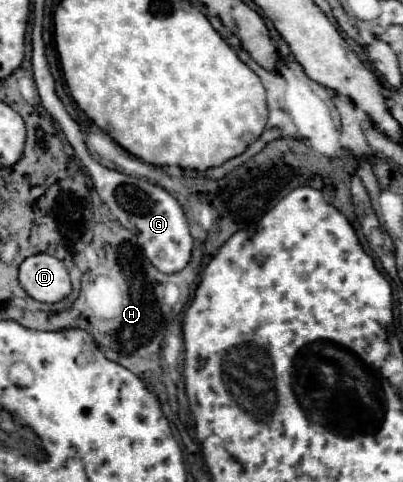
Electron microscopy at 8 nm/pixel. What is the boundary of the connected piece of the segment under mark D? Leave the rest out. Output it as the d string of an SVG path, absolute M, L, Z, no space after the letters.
M35 254L21 262L19 282L23 290L39 302L59 302L71 292L71 282L63 262L51 254Z

